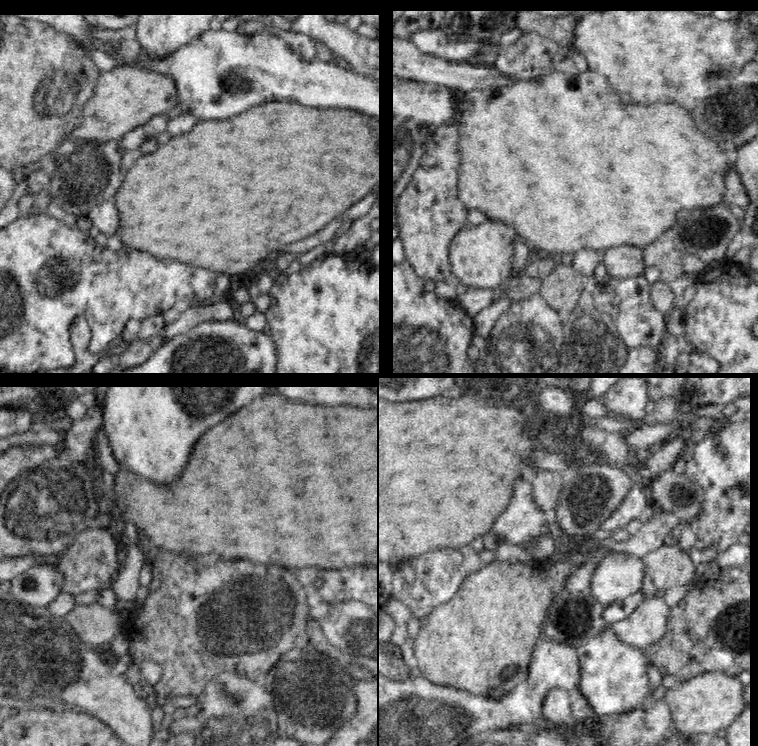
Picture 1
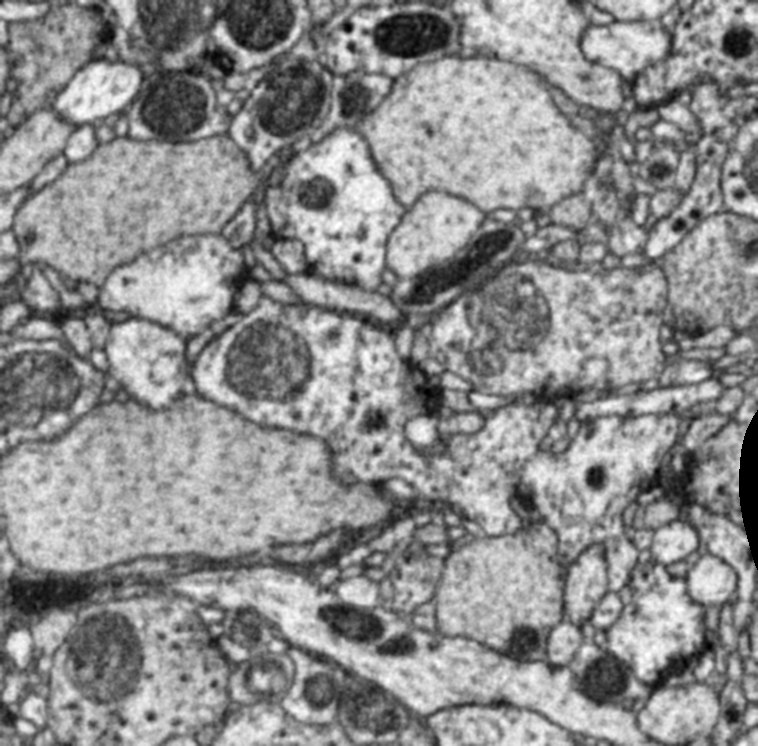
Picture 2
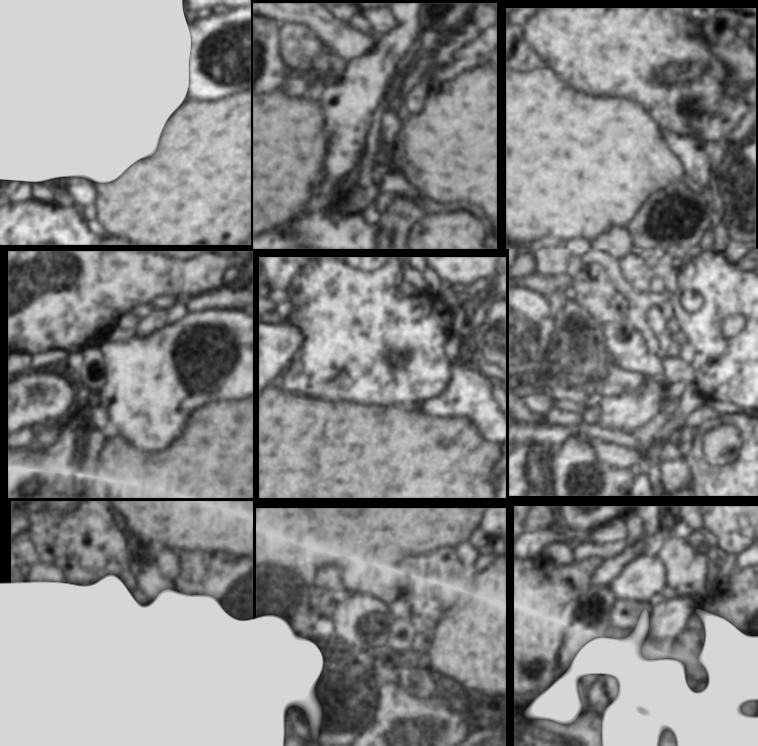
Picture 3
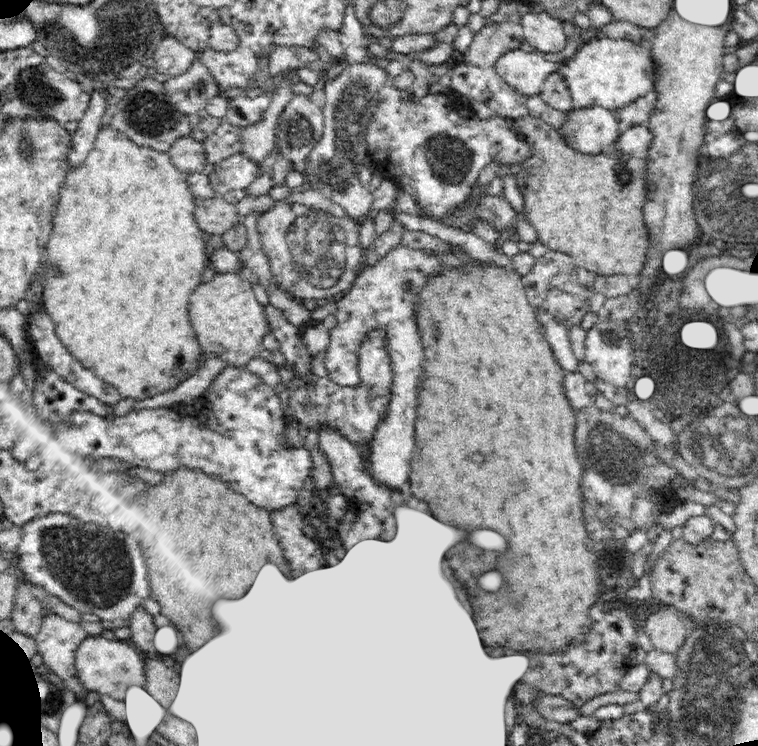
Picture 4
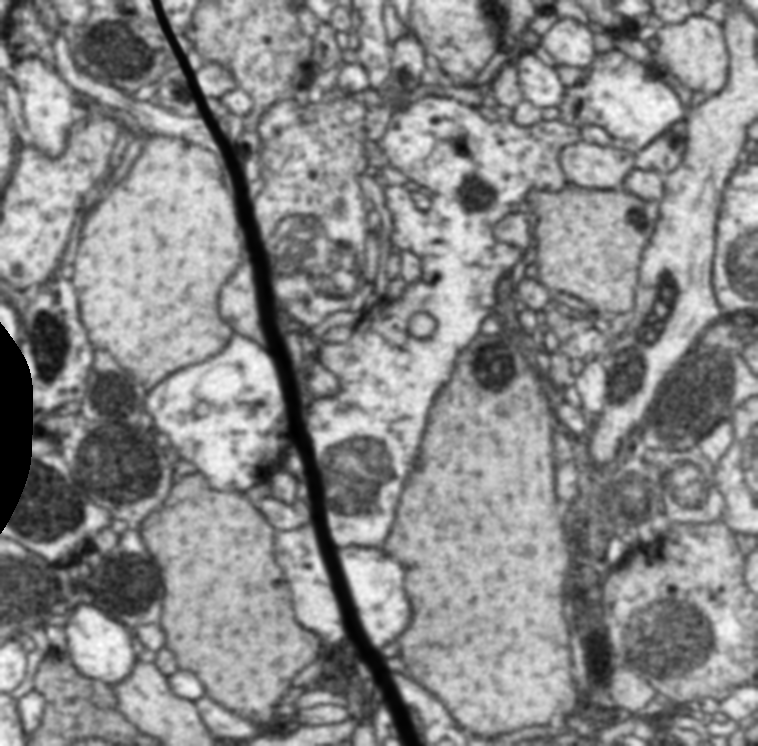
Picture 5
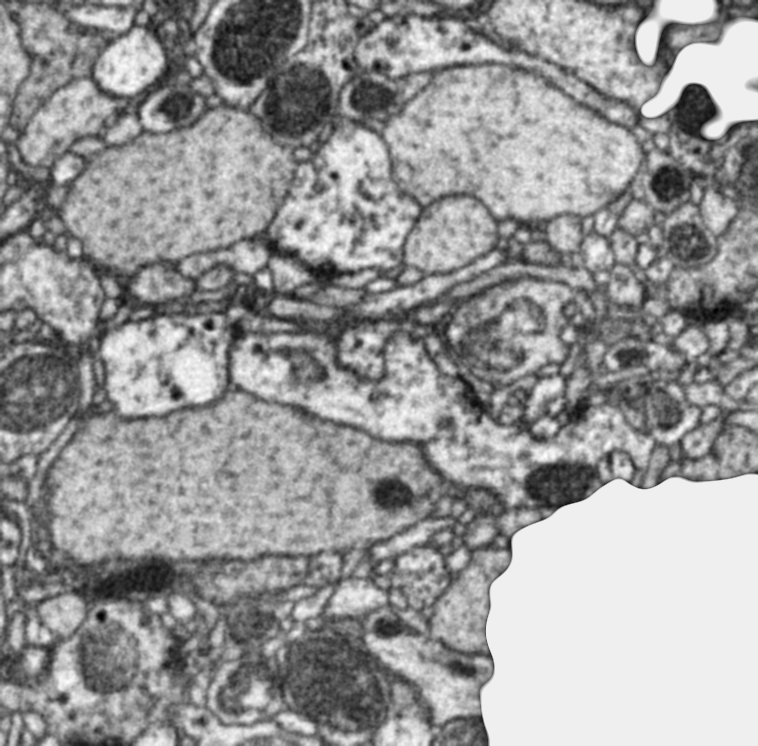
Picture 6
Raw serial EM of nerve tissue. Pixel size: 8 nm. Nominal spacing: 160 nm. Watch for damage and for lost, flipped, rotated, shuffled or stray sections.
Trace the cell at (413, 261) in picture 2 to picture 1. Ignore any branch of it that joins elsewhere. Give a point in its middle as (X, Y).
(482, 257)

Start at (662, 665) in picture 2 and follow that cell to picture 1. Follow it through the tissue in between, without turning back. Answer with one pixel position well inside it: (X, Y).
(613, 676)

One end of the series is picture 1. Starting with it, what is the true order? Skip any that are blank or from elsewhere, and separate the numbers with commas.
1, 3, 4, 6, 5, 2

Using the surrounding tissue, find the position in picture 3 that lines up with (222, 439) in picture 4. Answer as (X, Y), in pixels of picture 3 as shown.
(326, 211)

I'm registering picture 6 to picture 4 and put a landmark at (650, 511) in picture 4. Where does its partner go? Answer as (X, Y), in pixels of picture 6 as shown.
(189, 617)

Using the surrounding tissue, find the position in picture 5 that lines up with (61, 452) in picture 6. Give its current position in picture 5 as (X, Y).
(449, 695)

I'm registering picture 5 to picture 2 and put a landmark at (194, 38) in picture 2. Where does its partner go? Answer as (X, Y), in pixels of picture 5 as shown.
(55, 568)

